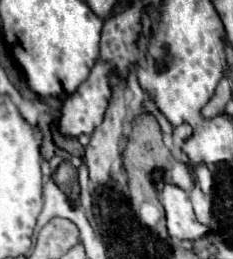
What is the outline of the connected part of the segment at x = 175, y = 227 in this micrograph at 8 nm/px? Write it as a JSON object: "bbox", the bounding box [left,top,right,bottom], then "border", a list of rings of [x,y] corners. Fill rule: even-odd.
{"bbox":[159,185,211,243],"border":[[[165,185],[159,199],[165,207],[167,231],[171,237],[193,243],[211,233],[211,227],[197,221],[187,191],[179,189],[177,185]]]}

